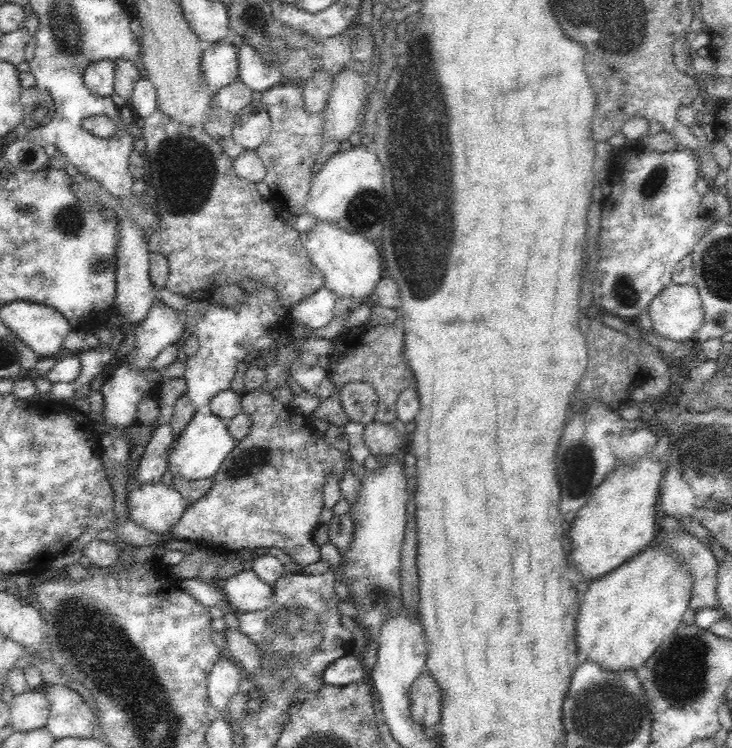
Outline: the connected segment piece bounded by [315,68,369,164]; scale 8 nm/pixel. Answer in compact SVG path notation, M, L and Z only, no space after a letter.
M350 68L349 70L342 70L334 76L332 84L332 90L327 102L322 112L324 120L324 133L322 135L322 144L315 158L315 162L320 162L324 164L330 157L339 150L340 142L344 142L359 130L360 119L362 117L363 107L366 105L368 99L367 94L369 88L364 81L363 71L360 69L355 69L355 71Z

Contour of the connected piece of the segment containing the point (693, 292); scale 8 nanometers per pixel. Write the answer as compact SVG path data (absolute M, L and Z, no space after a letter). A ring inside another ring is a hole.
M671 282L648 308L653 332L671 340L694 340L705 322L702 297L693 283Z

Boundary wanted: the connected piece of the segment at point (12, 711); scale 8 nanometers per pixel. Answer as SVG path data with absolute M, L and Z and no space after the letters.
M43 688L26 690L14 695L9 702L10 725L14 731L30 732L47 723L49 702Z

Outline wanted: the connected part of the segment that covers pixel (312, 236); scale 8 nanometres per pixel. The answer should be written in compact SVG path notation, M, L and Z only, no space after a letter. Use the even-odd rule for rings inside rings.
M319 221L311 231L300 234L300 241L306 247L313 266L323 276L323 286L331 290L337 299L364 300L374 292L382 276L382 260L376 247L377 242Z

